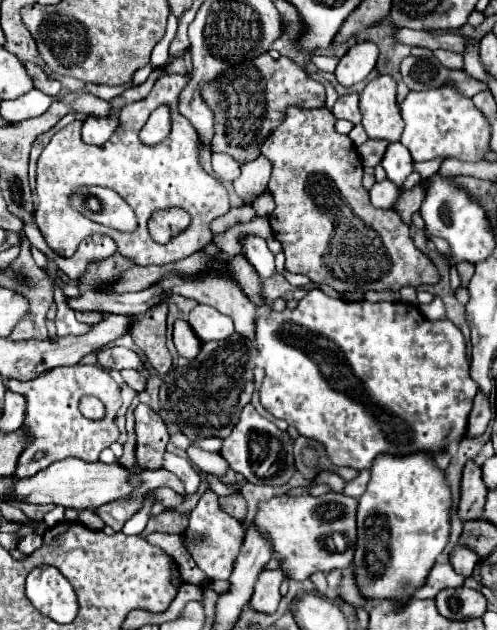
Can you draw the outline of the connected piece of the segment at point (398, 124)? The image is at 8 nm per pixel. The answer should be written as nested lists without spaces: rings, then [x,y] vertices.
[[[378,76],[366,84],[360,94],[362,126],[370,138],[398,142],[402,134],[402,116],[396,104],[396,82],[390,76]]]

